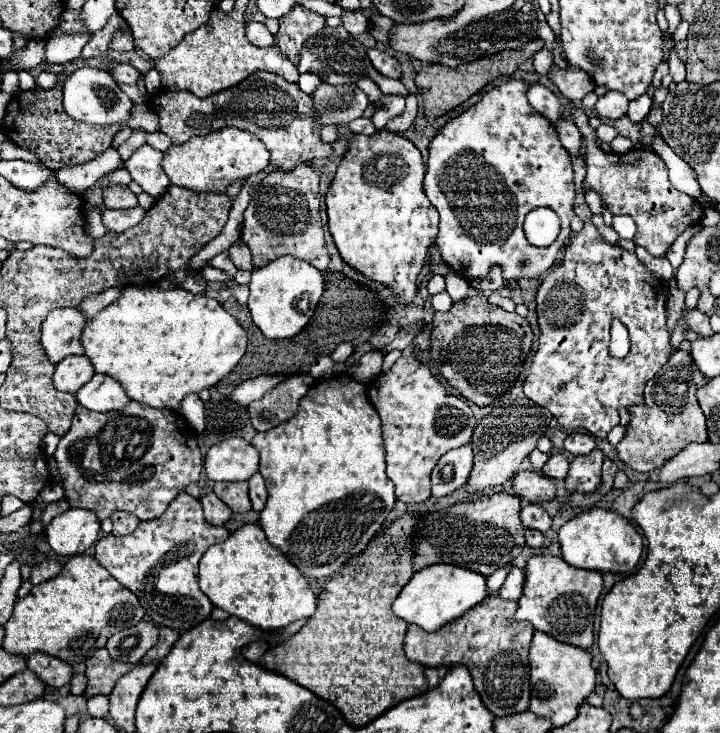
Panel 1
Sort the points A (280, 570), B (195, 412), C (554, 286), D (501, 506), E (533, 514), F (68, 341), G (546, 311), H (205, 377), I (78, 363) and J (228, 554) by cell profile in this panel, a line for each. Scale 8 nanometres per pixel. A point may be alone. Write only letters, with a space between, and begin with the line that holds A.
A J
B
C G
D
E
F
H
I

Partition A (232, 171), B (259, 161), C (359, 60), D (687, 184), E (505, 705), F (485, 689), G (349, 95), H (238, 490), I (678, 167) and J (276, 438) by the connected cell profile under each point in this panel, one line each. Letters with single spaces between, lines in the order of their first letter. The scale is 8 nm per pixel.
A B
C
D I
E F
G
H
J

